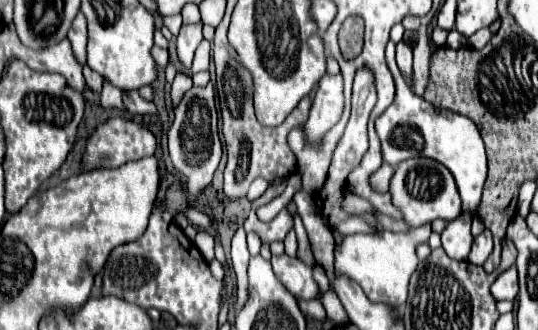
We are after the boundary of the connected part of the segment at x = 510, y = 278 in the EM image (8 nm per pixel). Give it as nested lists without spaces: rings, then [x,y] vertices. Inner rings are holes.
[[[508,268],[502,272],[496,282],[490,286],[490,292],[496,300],[514,300],[518,296],[518,272],[516,268]]]

